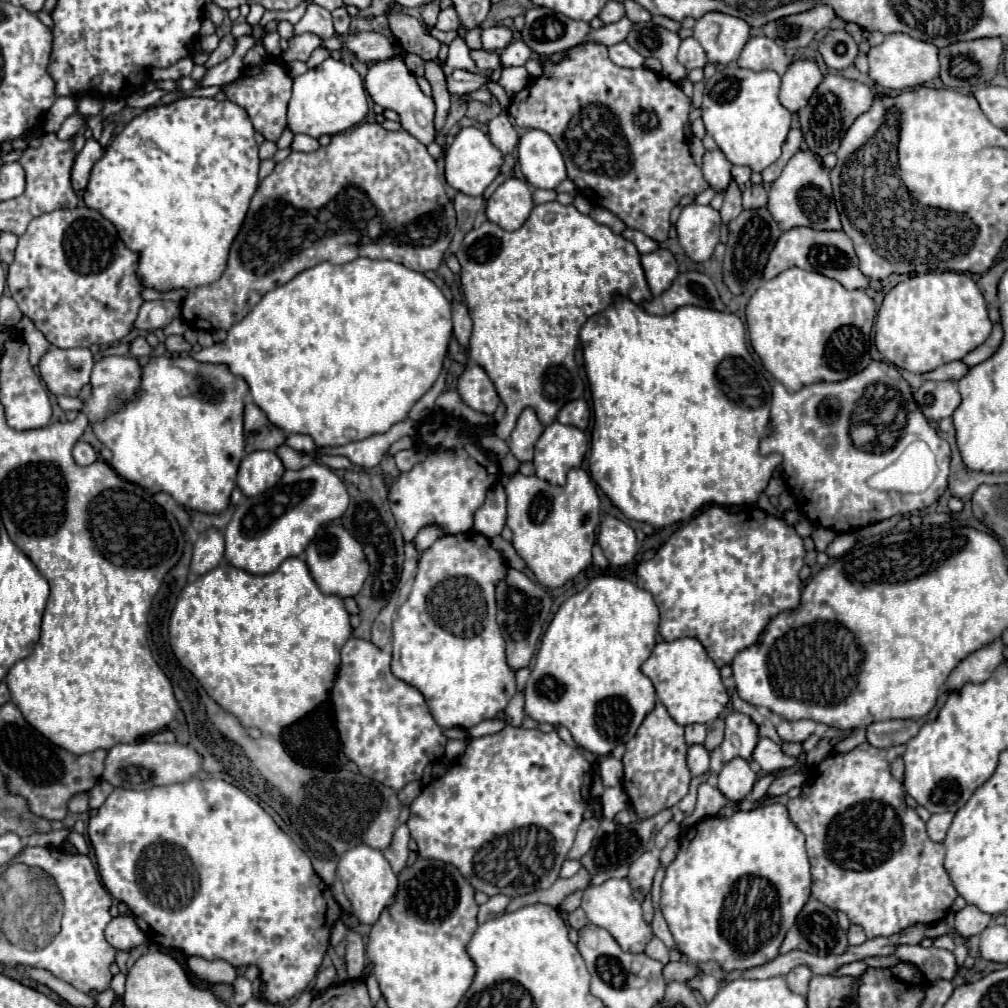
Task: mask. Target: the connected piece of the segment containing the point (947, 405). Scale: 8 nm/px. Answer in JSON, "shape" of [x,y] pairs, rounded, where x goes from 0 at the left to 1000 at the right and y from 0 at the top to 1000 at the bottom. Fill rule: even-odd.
{"shape":[[[919,378],[909,390],[909,402],[921,418],[942,414],[952,402],[952,390],[944,378]]]}

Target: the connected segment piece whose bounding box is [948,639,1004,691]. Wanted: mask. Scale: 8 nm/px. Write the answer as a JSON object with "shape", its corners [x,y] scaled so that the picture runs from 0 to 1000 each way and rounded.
{"shape":[[[988,634],[970,646],[962,648],[958,654],[950,658],[950,662],[940,672],[940,686],[952,684],[956,678],[974,678],[984,666],[994,658],[994,636]]]}

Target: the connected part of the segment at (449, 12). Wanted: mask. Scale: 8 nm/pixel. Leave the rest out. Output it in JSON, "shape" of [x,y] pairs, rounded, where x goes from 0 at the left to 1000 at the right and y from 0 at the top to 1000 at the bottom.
{"shape":[[[442,7],[437,11],[435,15],[435,21],[433,21],[433,27],[437,31],[452,31],[456,27],[456,19],[454,19],[454,13],[450,7]]]}

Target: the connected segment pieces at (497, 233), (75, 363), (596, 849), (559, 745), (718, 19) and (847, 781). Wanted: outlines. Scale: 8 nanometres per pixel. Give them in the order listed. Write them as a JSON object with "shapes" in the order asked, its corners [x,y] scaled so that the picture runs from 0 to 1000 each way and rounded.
{"shapes":[[[[554,199],[532,203],[524,219],[512,229],[500,229],[492,221],[480,219],[460,233],[452,257],[458,265],[456,281],[470,320],[464,352],[482,368],[502,402],[500,416],[490,424],[490,432],[496,436],[506,434],[520,404],[528,404],[534,416],[544,422],[552,416],[560,400],[577,392],[579,380],[569,358],[573,328],[585,313],[607,303],[611,289],[625,295],[629,301],[647,297],[629,241],[609,231],[605,225],[591,221],[585,213],[577,213],[569,203],[558,203]]],[[[50,344],[50,348],[40,356],[38,364],[46,384],[54,392],[77,394],[81,384],[89,380],[93,358],[87,346]]],[[[659,803],[655,805],[653,809],[645,811],[645,813],[637,813],[637,814],[629,814],[621,820],[621,824],[615,824],[617,820],[613,818],[607,818],[605,822],[603,820],[595,820],[593,822],[593,828],[589,832],[589,840],[581,846],[579,854],[577,854],[577,860],[585,866],[585,868],[591,868],[591,866],[599,866],[599,864],[609,864],[611,860],[615,858],[625,858],[627,854],[631,854],[639,844],[645,844],[649,842],[649,830],[651,826],[667,813],[667,805],[665,803]]],[[[502,719],[496,727],[490,729],[482,729],[482,731],[474,731],[474,733],[466,733],[464,741],[460,745],[460,749],[444,763],[444,767],[433,775],[429,775],[425,781],[419,783],[419,787],[409,795],[407,799],[407,813],[405,813],[405,822],[409,832],[415,838],[415,850],[417,852],[433,852],[433,854],[440,854],[446,856],[450,860],[456,862],[456,866],[460,868],[460,872],[464,872],[464,876],[470,880],[470,884],[478,884],[482,888],[504,888],[504,890],[514,890],[514,888],[522,888],[528,886],[532,882],[544,882],[556,866],[556,860],[569,836],[571,824],[579,813],[579,803],[585,795],[585,777],[587,777],[587,759],[579,753],[579,749],[567,741],[563,741],[554,725],[546,725],[540,727],[536,723],[520,723],[520,721],[508,721]]],[[[706,11],[688,25],[688,39],[698,47],[702,61],[708,64],[722,64],[730,61],[740,41],[744,39],[744,25],[728,15]]],[[[855,737],[851,741],[847,741],[845,745],[841,747],[827,747],[823,749],[821,753],[817,753],[812,761],[808,761],[796,781],[796,787],[790,791],[790,793],[784,793],[782,795],[782,809],[786,813],[786,816],[800,828],[800,844],[802,844],[802,852],[804,852],[804,860],[806,860],[806,890],[812,892],[813,896],[825,900],[825,902],[833,902],[841,908],[843,916],[847,918],[853,918],[861,932],[867,932],[867,930],[881,930],[881,928],[887,928],[903,918],[909,918],[909,916],[929,916],[929,914],[935,914],[940,904],[944,902],[944,894],[950,890],[948,886],[948,880],[944,878],[942,874],[942,868],[937,860],[937,838],[935,836],[927,836],[921,826],[919,826],[919,818],[917,814],[911,811],[911,807],[907,803],[903,803],[897,795],[897,783],[895,783],[895,777],[891,773],[885,771],[883,767],[883,757],[885,753],[893,751],[895,747],[899,745],[897,739],[889,739],[889,741],[881,741],[881,743],[871,743],[871,741],[865,741],[863,737]]]]}

